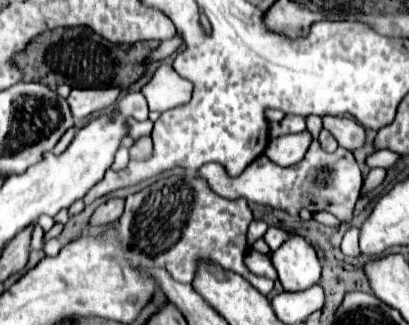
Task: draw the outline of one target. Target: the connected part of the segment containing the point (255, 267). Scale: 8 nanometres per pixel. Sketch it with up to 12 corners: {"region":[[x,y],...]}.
{"region":[[255,249],[245,255],[245,265],[259,277],[277,279],[271,259]]}

